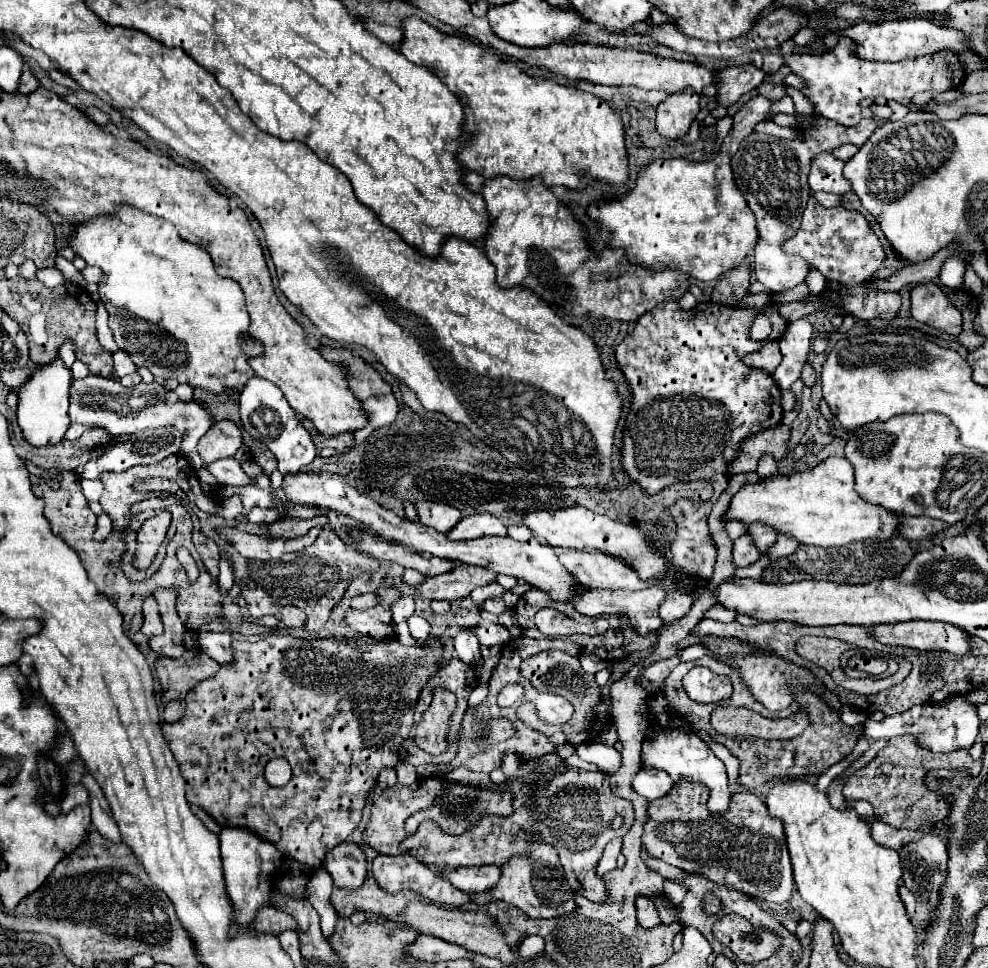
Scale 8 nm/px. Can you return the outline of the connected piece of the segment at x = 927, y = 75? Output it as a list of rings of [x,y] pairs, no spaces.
[[[841,36],[839,42],[823,54],[791,54],[785,56],[785,62],[793,74],[807,80],[807,88],[803,90],[803,94],[813,102],[815,114],[831,118],[841,126],[855,126],[855,122],[859,122],[861,118],[859,102],[863,98],[883,96],[899,104],[909,104],[913,94],[917,92],[947,92],[959,88],[965,80],[965,70],[955,54],[949,54],[947,58],[951,58],[951,66],[945,68],[943,54],[939,52],[911,60],[907,58],[893,64],[871,60],[861,62],[861,58],[855,58],[855,54],[851,54],[851,40],[847,36]]]

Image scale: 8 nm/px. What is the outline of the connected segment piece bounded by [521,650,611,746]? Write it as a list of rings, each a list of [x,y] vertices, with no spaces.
[[[561,650],[539,652],[539,654],[531,656],[529,660],[525,660],[525,664],[521,666],[521,674],[539,692],[553,692],[553,694],[567,696],[567,700],[571,700],[571,704],[575,706],[573,720],[567,726],[561,726],[561,732],[567,736],[569,744],[577,746],[579,742],[589,742],[591,738],[597,738],[597,734],[609,724],[611,700],[603,696],[601,688],[595,682],[595,674],[587,674],[581,668],[581,662],[577,656],[571,656]]]

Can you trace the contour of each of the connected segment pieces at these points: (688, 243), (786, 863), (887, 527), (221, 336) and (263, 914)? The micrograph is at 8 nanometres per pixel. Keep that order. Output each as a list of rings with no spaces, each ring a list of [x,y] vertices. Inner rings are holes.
[[[751,98],[745,110],[733,116],[733,128],[717,158],[701,164],[681,158],[655,160],[641,170],[635,188],[627,196],[591,204],[587,212],[597,224],[607,228],[609,244],[625,248],[633,264],[653,270],[683,270],[701,282],[717,280],[721,274],[743,264],[753,254],[759,232],[751,208],[733,182],[729,162],[741,140],[753,132],[757,122],[765,120],[769,108],[771,102],[767,98]]]
[[[681,780],[671,790],[671,794],[655,802],[649,802],[649,810],[647,810],[649,822],[645,824],[645,832],[643,832],[643,848],[647,848],[649,856],[661,858],[663,862],[677,866],[685,872],[701,874],[715,884],[725,884],[729,888],[735,888],[741,894],[755,898],[755,900],[765,900],[765,902],[775,902],[775,904],[789,902],[795,890],[795,882],[793,882],[789,850],[785,844],[783,824],[779,824],[777,818],[771,818],[767,814],[767,808],[753,792],[733,792],[731,806],[723,814],[709,812],[707,798],[709,798],[707,786]]]
[[[827,458],[807,472],[777,474],[757,484],[743,486],[731,500],[725,520],[743,520],[747,524],[761,520],[789,534],[799,544],[821,548],[849,546],[863,540],[891,540],[899,536],[899,514],[885,510],[861,498],[853,488],[853,466],[847,458]]]
[[[119,204],[115,218],[93,218],[89,222],[75,224],[71,228],[69,240],[71,240],[71,248],[75,250],[77,256],[81,256],[87,264],[99,266],[103,270],[103,278],[99,282],[99,294],[101,294],[101,300],[103,300],[103,304],[109,312],[109,326],[113,330],[113,336],[115,336],[115,342],[117,342],[119,350],[127,352],[129,358],[135,362],[135,366],[149,368],[149,372],[159,380],[175,378],[177,382],[185,382],[191,388],[201,388],[201,390],[211,392],[211,394],[223,394],[225,390],[241,392],[245,382],[255,376],[255,372],[249,366],[249,358],[255,358],[255,356],[263,354],[263,344],[257,342],[255,338],[251,338],[251,334],[249,334],[249,314],[247,314],[245,298],[243,298],[243,292],[241,292],[239,284],[235,280],[229,280],[229,278],[223,278],[223,276],[215,274],[215,268],[211,266],[211,256],[205,250],[199,250],[199,246],[183,242],[179,238],[177,230],[175,230],[175,226],[171,226],[163,218],[153,218],[151,214],[143,214],[143,212],[139,212],[139,210],[135,210],[127,204]]]
[[[267,904],[267,906],[263,906],[263,908],[259,910],[259,914],[257,914],[255,930],[277,936],[277,934],[283,932],[283,930],[293,930],[293,932],[297,932],[299,926],[297,926],[297,922],[295,922],[289,914],[279,912],[279,910],[273,908],[271,904]]]

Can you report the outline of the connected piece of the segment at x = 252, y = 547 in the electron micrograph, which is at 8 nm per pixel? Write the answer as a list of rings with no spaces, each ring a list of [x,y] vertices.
[[[315,526],[309,530],[309,534],[305,534],[297,540],[271,540],[267,536],[255,536],[255,534],[245,534],[245,532],[237,532],[233,528],[221,528],[221,538],[231,540],[235,550],[239,554],[243,554],[245,558],[250,560],[279,560],[283,554],[289,552],[299,552],[305,546],[315,542],[321,526]]]

